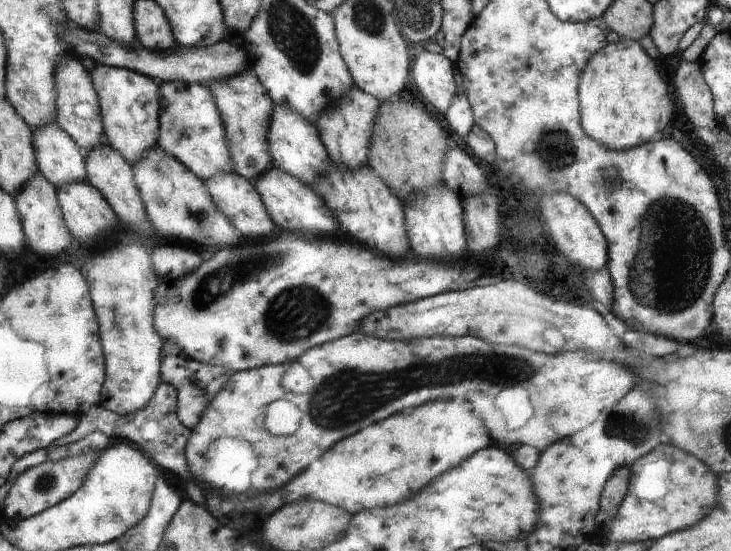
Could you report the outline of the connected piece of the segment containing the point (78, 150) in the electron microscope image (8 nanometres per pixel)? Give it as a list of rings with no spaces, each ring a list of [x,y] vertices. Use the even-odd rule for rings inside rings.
[[[56,121],[44,129],[34,130],[40,172],[53,182],[58,190],[89,176],[87,155],[74,137]]]

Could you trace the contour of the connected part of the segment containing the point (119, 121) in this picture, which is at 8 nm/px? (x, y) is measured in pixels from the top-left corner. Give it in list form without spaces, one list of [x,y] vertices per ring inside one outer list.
[[[100,65],[92,71],[98,94],[101,96],[102,112],[105,116],[106,139],[132,164],[140,162],[148,150],[157,144],[159,135],[158,81],[141,72]]]

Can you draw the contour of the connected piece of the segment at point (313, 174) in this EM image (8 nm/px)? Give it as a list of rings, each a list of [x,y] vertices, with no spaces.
[[[277,105],[272,124],[270,124],[268,139],[273,168],[280,169],[310,185],[321,176],[329,154],[326,154],[324,150],[320,131],[314,122],[304,118],[295,110],[284,109]]]

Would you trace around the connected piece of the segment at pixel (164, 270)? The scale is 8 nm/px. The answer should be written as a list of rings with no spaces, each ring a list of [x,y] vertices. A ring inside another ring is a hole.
[[[164,242],[166,244],[160,244],[153,250],[153,265],[163,278],[169,281],[179,280],[202,264],[202,258],[196,252],[178,246],[168,246],[170,242]]]

